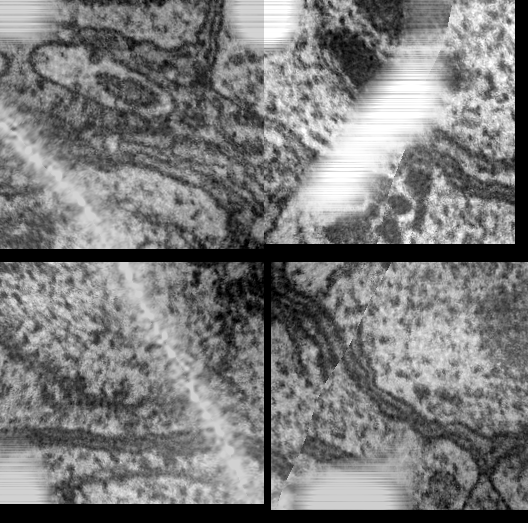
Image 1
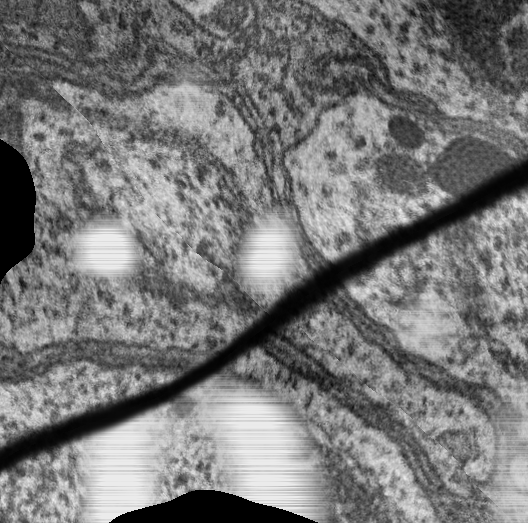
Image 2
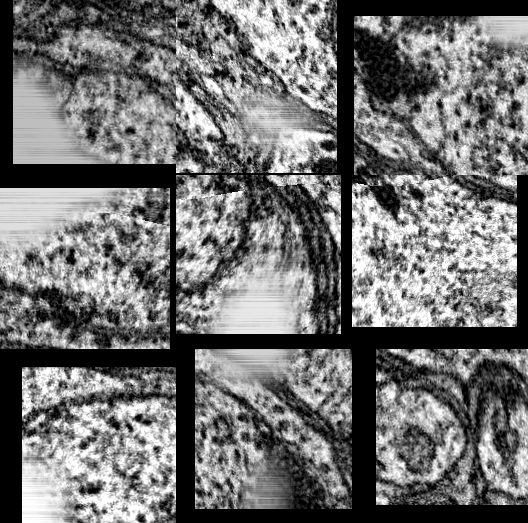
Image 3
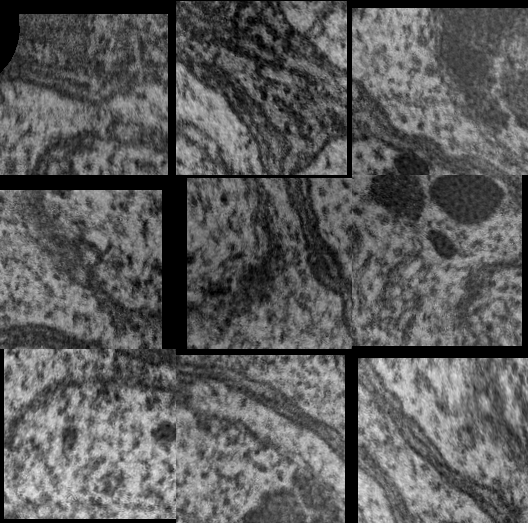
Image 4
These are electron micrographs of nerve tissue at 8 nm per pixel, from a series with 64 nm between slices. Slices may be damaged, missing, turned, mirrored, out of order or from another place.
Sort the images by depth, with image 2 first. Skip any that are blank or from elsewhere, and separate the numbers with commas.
2, 4, 1, 3

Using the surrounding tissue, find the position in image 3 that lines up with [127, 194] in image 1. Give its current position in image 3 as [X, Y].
[154, 76]

